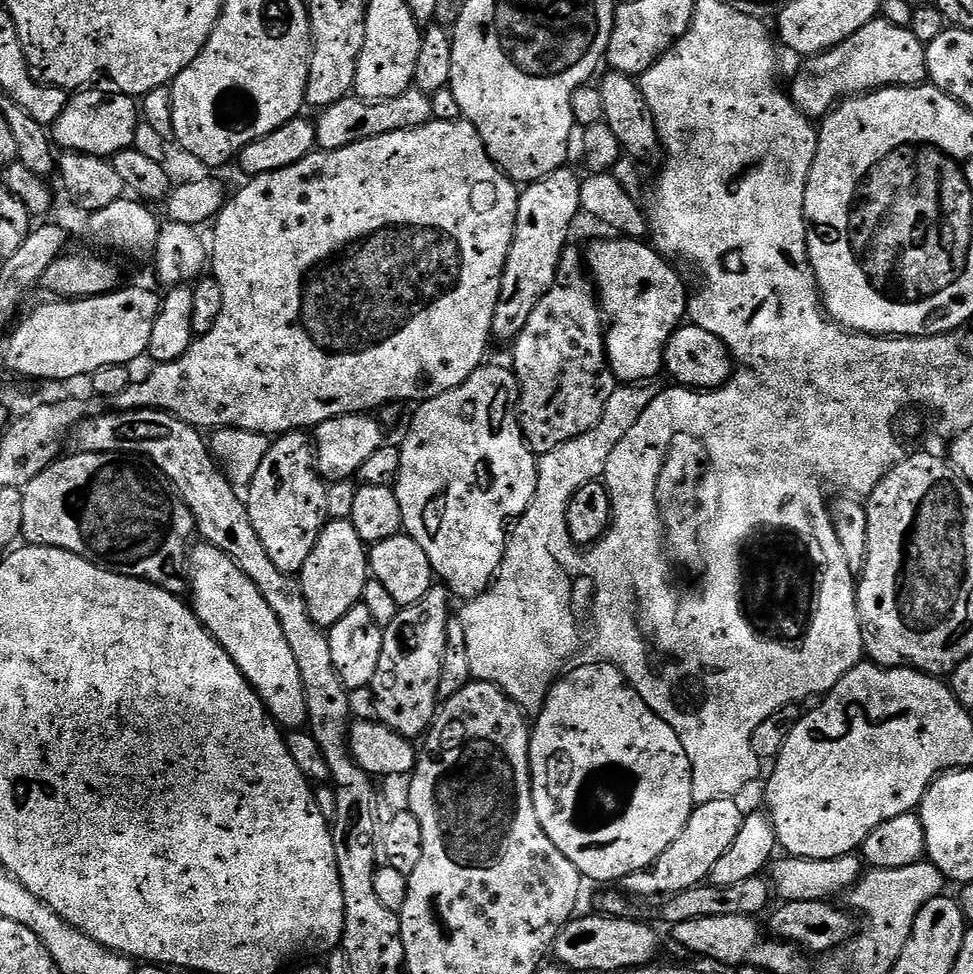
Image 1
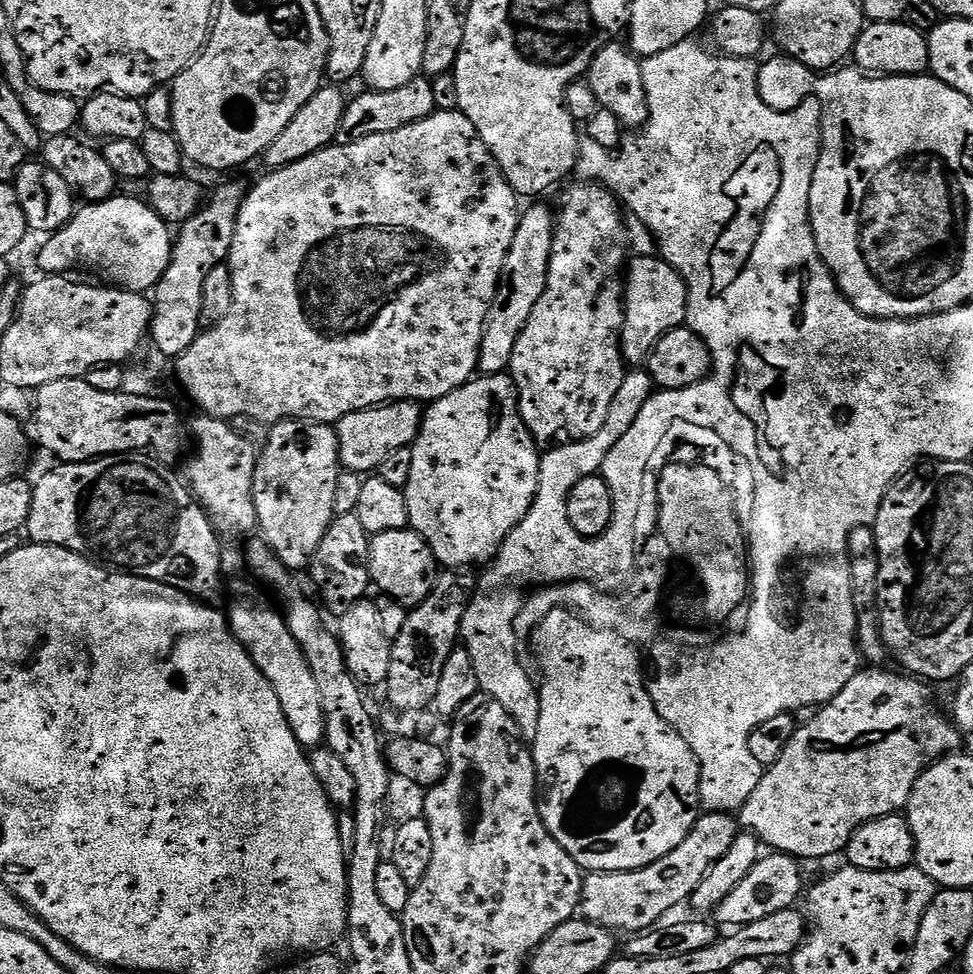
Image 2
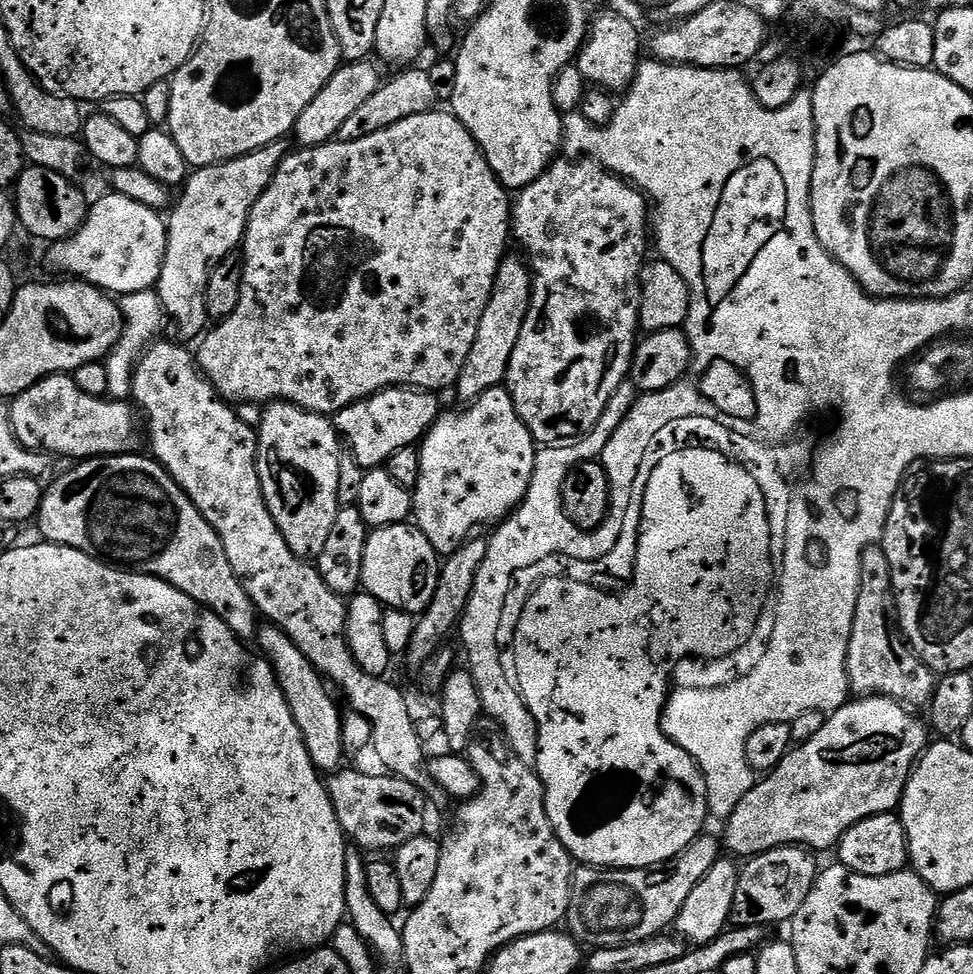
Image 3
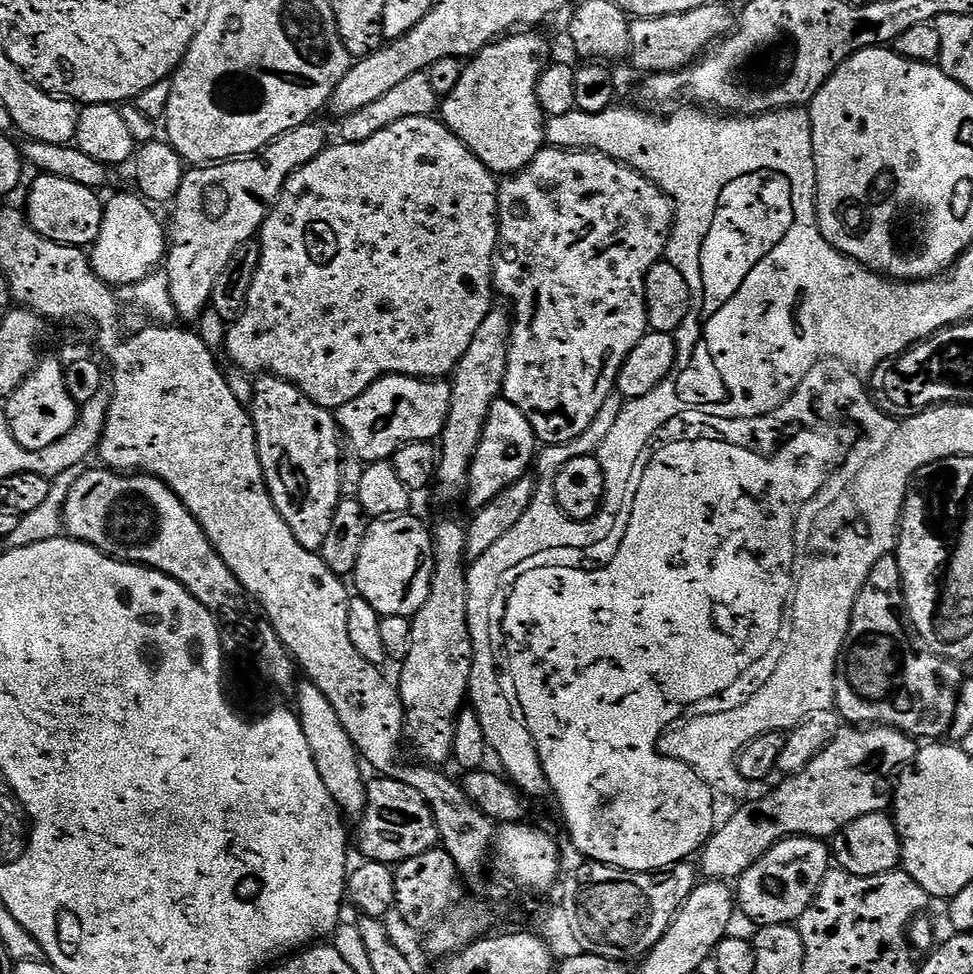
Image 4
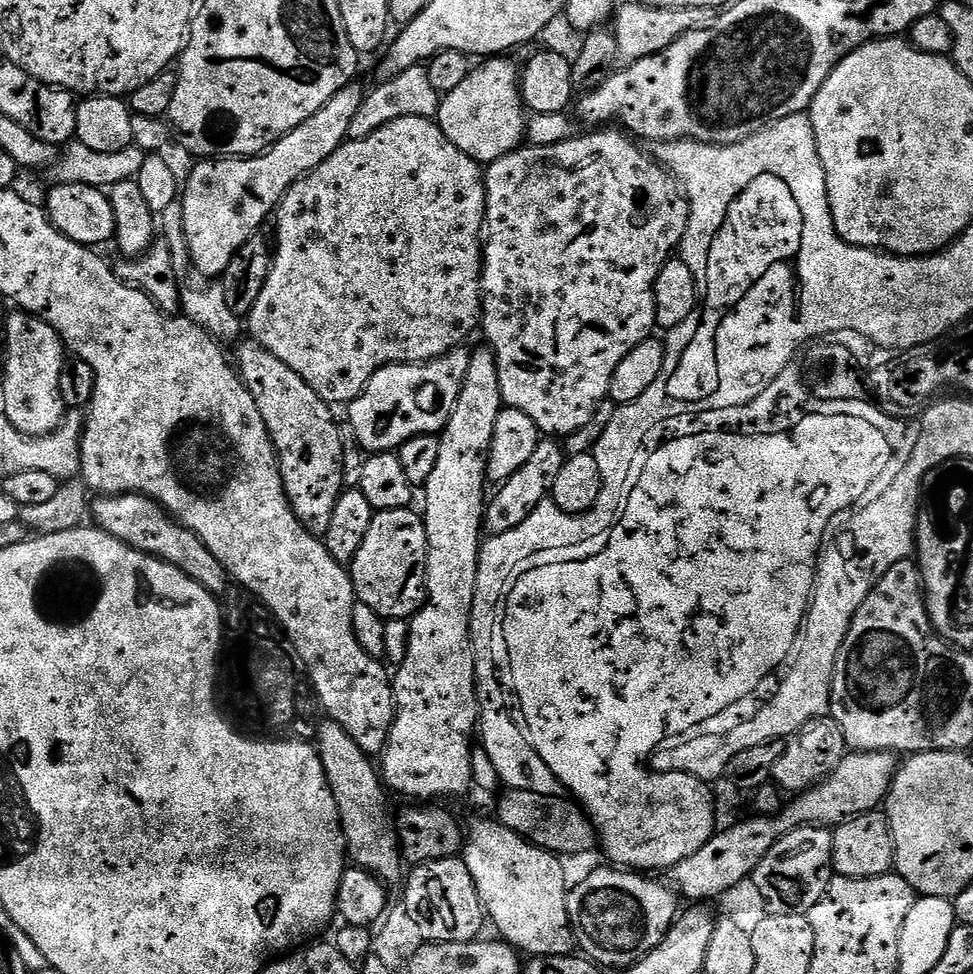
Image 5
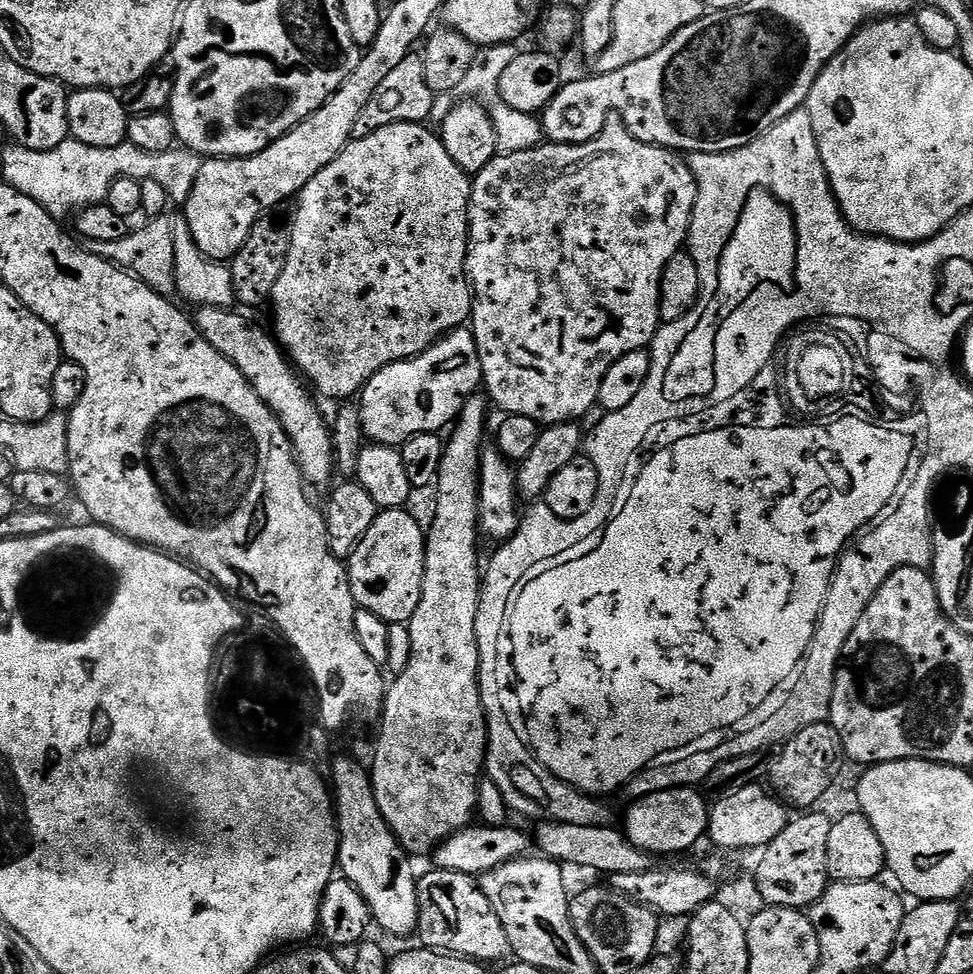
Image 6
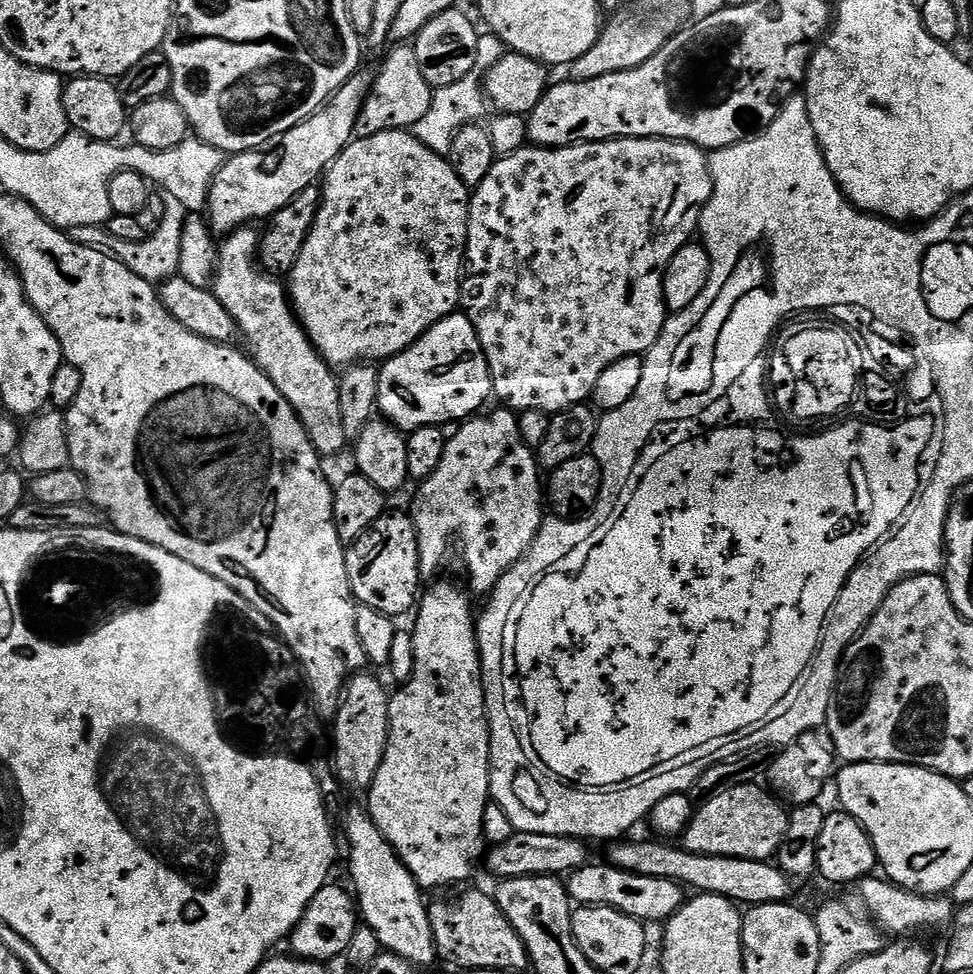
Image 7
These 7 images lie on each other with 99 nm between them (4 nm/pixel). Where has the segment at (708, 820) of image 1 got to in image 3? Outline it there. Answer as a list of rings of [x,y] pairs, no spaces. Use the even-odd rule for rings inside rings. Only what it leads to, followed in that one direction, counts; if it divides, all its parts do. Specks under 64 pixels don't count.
[[[702,834],[690,842],[686,850],[665,864],[656,864],[652,868],[577,867],[572,873],[570,906],[566,917],[571,935],[585,945],[609,948],[642,942],[671,929],[694,886],[698,886],[698,882],[710,874],[710,866],[722,858],[721,837],[708,835]]]

